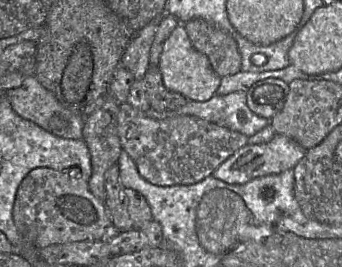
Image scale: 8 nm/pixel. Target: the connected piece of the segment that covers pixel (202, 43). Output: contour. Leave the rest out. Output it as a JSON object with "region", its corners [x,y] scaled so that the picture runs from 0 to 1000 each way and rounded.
{"region":[[[588,67],[561,71],[538,94],[564,176],[605,210],[646,292],[708,262],[696,165],[670,124]]]}

